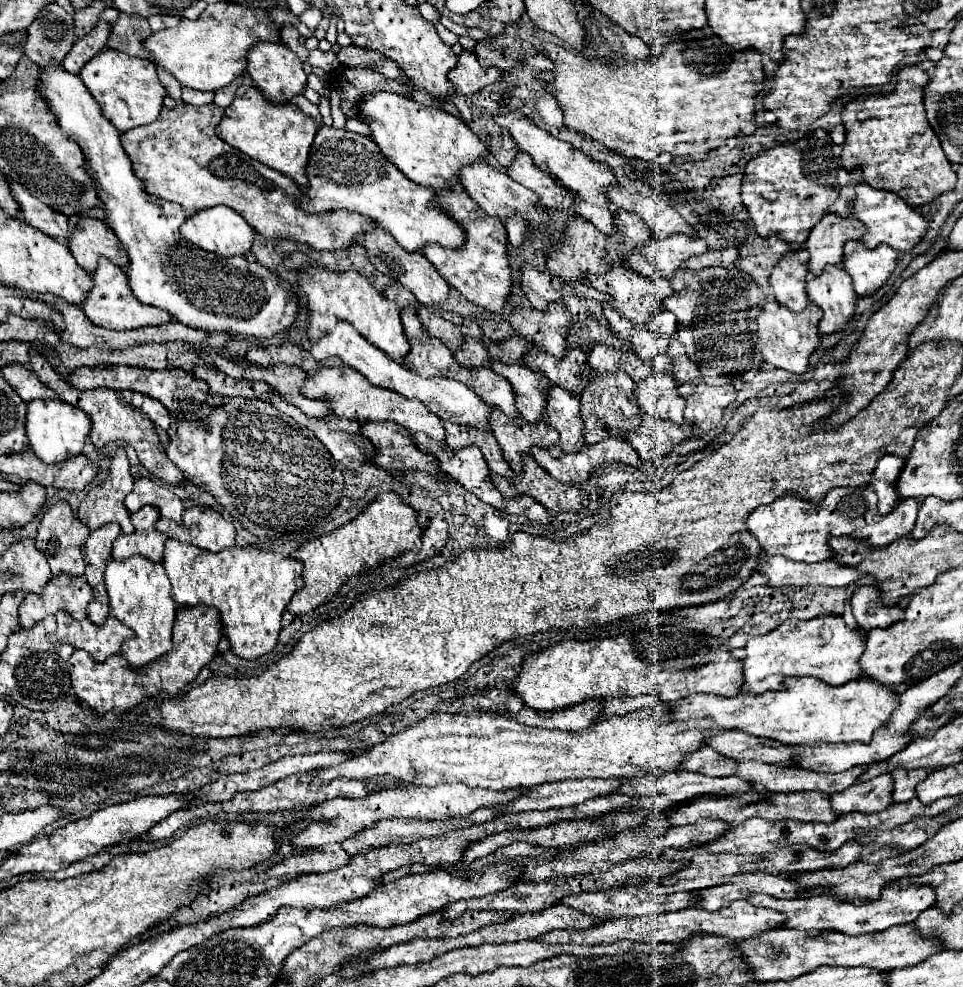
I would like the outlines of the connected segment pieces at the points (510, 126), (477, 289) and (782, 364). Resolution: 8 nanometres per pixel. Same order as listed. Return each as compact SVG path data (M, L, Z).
M509 112L509 114L495 114L493 116L495 124L499 124L501 128L509 130L517 148L525 154L531 156L533 164L551 174L563 188L571 190L571 194L575 194L575 202L573 208L579 216L587 218L591 224L595 224L595 228L599 228L603 234L613 234L615 226L613 226L613 212L609 210L609 200L605 196L605 188L617 184L611 168L607 164L595 162L589 156L585 156L581 150L577 150L573 144L557 140L555 136L551 136L549 132L541 130L539 126L535 126L523 112Z
M447 188L435 194L435 206L445 210L459 226L463 226L465 242L459 250L447 250L439 244L429 244L421 252L439 270L439 274L457 288L469 302L491 312L501 312L507 294L511 292L511 268L507 262L507 234L499 218L489 216L477 202L473 202L465 188Z
M767 302L755 318L757 352L763 356L765 364L769 364L773 368L795 372L795 374L805 372L809 366L809 362L807 362L809 354L817 348L819 338L821 338L821 334L817 330L817 322L821 316L823 316L823 312L817 306L807 306L801 312L793 312L777 302Z

